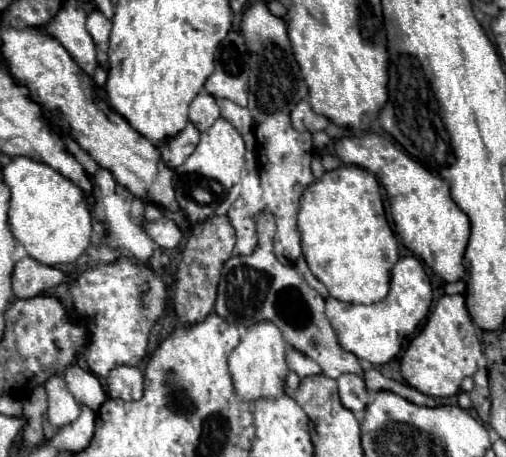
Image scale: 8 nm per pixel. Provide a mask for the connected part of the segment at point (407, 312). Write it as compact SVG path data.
M409 255L409 257L401 257L395 263L391 287L383 301L373 305L351 305L351 303L343 303L339 299L327 297L325 313L331 327L337 333L339 345L345 351L373 365L383 365L383 363L389 363L401 351L405 337L409 337L415 331L415 327L421 323L421 319L425 319L431 307L431 299L433 299L433 289L431 289L429 277L425 275L421 263Z

